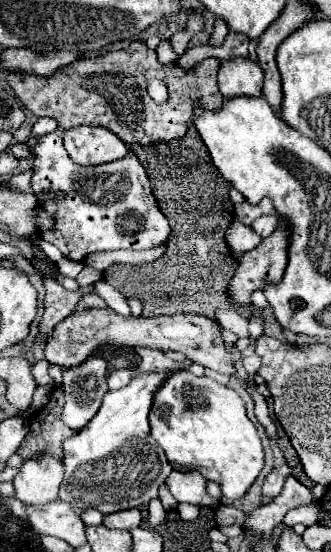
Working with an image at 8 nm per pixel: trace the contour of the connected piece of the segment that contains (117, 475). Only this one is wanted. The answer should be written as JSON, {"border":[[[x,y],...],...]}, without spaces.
{"border":[[[154,370],[148,374],[138,374],[118,392],[108,392],[102,400],[98,414],[90,420],[90,424],[84,430],[80,430],[74,438],[68,438],[64,442],[66,474],[60,486],[60,498],[64,502],[68,502],[70,506],[78,510],[94,508],[102,514],[112,514],[112,512],[120,512],[128,508],[142,508],[152,498],[158,498],[158,488],[172,472],[172,466],[168,464],[164,450],[150,436],[148,414],[152,408],[154,394],[160,390],[160,386],[166,382],[170,374],[172,370]]]}

